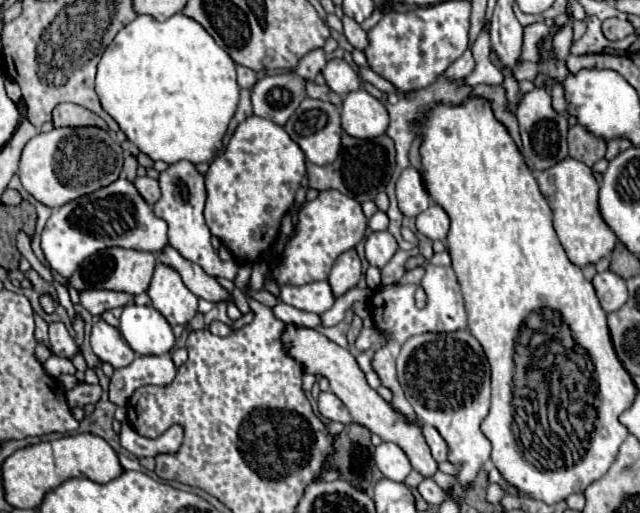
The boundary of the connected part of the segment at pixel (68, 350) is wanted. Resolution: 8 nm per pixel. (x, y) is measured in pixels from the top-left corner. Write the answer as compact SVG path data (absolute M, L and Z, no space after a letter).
M62 322L50 324L50 348L56 356L72 358L76 352L80 352L80 344L82 344L82 334L72 338Z

